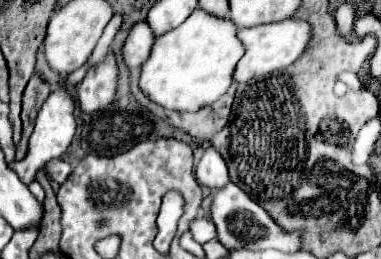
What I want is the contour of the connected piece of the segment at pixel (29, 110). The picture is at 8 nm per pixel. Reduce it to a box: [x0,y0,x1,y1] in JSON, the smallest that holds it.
[17,76,51,160]

